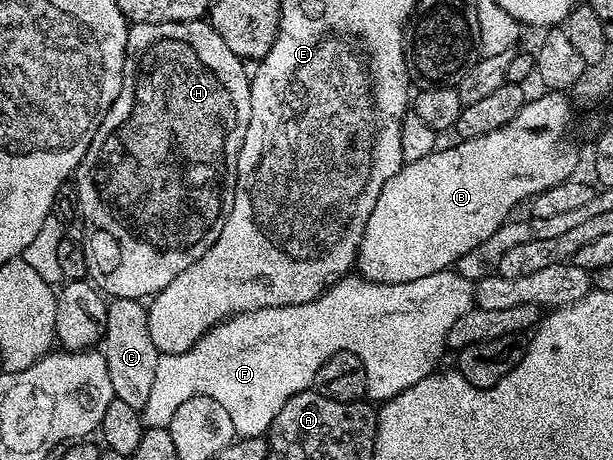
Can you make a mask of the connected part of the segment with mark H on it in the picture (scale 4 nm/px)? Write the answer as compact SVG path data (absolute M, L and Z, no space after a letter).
M208 20L172 21L171 23L130 24L129 38L125 48L125 74L121 84L121 93L115 99L113 108L109 110L107 119L100 122L98 131L91 139L91 147L83 155L77 165L75 182L77 181L77 201L81 204L81 217L85 220L85 229L89 232L89 242L84 242L85 267L90 282L102 294L114 297L136 297L149 299L160 293L175 275L187 271L191 263L195 263L219 239L219 231L223 231L223 223L227 223L227 215L231 215L231 203L235 199L235 183L237 182L237 160L243 147L243 139L247 135L247 123L251 119L250 74L245 74L246 62L223 43L223 39L214 31Z

